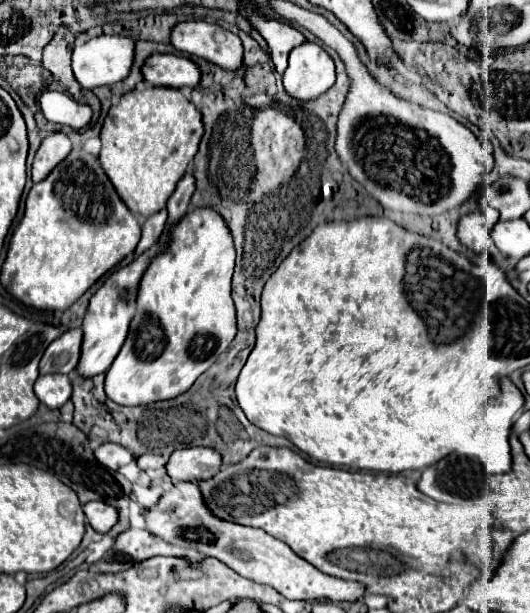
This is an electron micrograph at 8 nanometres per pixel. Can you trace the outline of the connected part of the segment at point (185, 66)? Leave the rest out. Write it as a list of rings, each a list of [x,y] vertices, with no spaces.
[[[151,55],[143,65],[143,77],[157,87],[195,87],[201,81],[201,69],[181,55]]]

